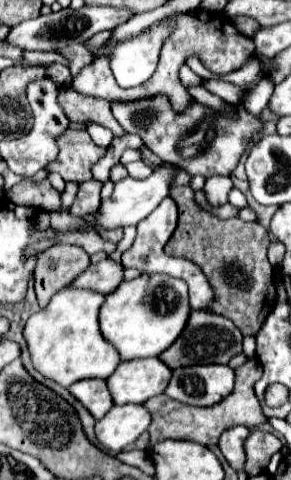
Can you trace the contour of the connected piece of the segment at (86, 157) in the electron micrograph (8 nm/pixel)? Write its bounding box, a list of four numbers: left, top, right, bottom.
[59,130,105,182]

